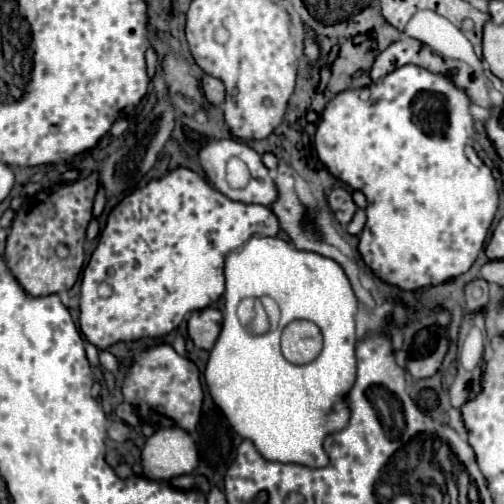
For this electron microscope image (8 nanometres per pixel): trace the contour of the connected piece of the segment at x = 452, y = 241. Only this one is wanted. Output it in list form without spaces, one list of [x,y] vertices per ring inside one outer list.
[[[408,64],[408,66],[396,68],[392,74],[386,74],[378,84],[370,84],[370,98],[368,100],[362,100],[358,90],[346,90],[346,92],[340,92],[336,98],[332,98],[328,102],[326,110],[322,112],[322,120],[320,120],[318,130],[316,130],[318,158],[326,164],[326,168],[330,170],[332,176],[338,176],[338,180],[346,182],[354,190],[364,192],[364,196],[368,198],[368,206],[366,206],[368,220],[366,220],[366,226],[360,234],[360,244],[358,244],[360,256],[366,262],[366,266],[380,280],[384,280],[392,286],[398,286],[400,290],[418,290],[424,286],[436,286],[436,284],[442,284],[446,280],[452,280],[452,278],[468,272],[470,266],[474,264],[474,260],[478,258],[478,252],[482,250],[486,234],[488,234],[490,224],[494,220],[494,214],[498,208],[496,180],[484,162],[476,164],[466,154],[466,144],[472,144],[472,134],[474,134],[474,118],[470,116],[470,106],[472,106],[472,100],[468,98],[468,94],[464,94],[464,90],[460,90],[448,76],[434,74],[426,68]]]

